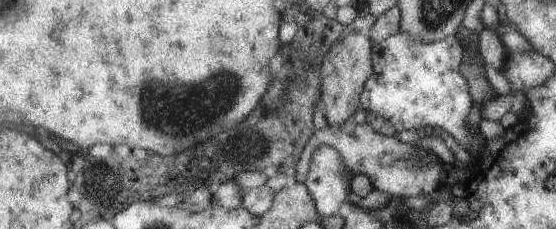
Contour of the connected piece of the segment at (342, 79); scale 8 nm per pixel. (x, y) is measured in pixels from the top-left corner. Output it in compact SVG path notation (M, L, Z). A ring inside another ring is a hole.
M349 31L347 37L334 42L330 48L329 61L333 71L321 80L321 92L318 97L325 108L325 121L329 127L339 127L358 109L358 100L365 79L371 75L371 45L366 32Z

